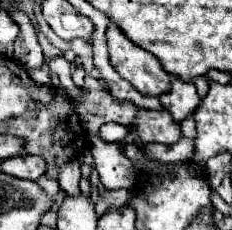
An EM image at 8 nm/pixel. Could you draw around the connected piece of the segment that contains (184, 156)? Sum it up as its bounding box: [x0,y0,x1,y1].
[145,137,195,163]

